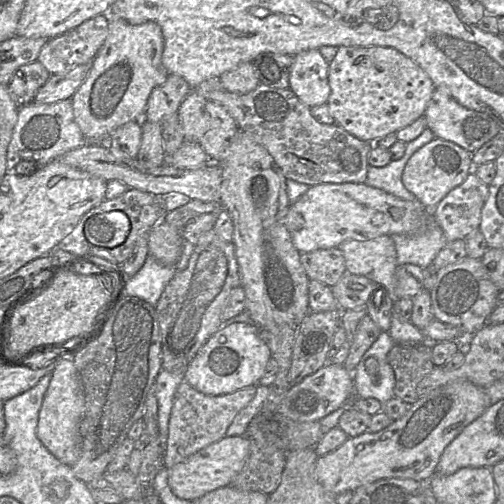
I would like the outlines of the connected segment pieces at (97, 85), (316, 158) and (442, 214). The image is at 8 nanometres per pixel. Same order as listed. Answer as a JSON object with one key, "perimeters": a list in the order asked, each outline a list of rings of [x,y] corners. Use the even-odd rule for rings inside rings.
{"perimeters":[[[[109,16],[108,35],[90,70],[71,98],[74,118],[89,143],[106,143],[119,126],[144,117],[153,89],[169,75],[162,64],[164,39],[160,26],[152,21],[132,25]]],[[[212,77],[192,89],[207,101],[222,105],[235,120],[238,128],[250,133],[268,151],[286,179],[310,187],[319,184],[365,183],[369,167],[368,155],[373,143],[357,139],[336,123],[330,125],[319,123],[311,115],[310,108],[304,105],[289,88],[277,89],[259,83],[251,92],[239,95],[227,91],[219,77]]],[[[471,172],[462,184],[452,189],[430,211],[430,218],[442,229],[449,242],[457,239],[464,240],[471,232],[479,228],[482,208],[488,198],[488,194],[488,186]]]]}

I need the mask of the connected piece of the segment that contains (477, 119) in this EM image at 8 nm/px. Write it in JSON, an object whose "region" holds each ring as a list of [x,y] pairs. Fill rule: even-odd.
{"region":[[[435,88],[424,113],[424,118],[427,128],[434,133],[435,138],[453,142],[470,154],[473,154],[501,132],[498,124],[490,116],[465,108],[452,98],[445,89],[441,88]]]}

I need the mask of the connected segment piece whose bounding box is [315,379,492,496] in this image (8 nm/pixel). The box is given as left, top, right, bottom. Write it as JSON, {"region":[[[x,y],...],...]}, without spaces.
{"region":[[[457,379],[421,396],[407,412],[381,431],[349,437],[334,451],[318,457],[315,476],[325,490],[337,496],[344,491],[386,478],[428,482],[444,449],[463,429],[490,406],[485,390],[466,379]]]}

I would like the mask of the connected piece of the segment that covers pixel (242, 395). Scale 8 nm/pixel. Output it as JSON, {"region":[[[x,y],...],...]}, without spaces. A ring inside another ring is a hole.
{"region":[[[185,381],[181,382],[177,387],[171,410],[163,467],[170,469],[225,437],[234,417],[253,399],[256,390],[257,385],[251,385],[229,394],[213,396],[199,392]]]}

